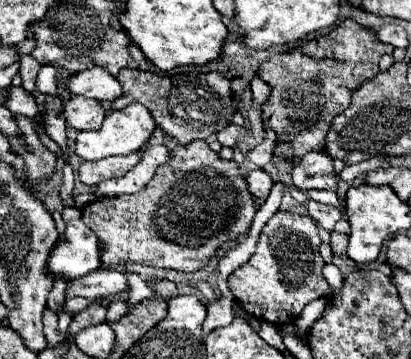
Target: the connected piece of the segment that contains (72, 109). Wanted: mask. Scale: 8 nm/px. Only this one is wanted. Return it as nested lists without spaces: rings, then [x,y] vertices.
[[[72,96],[62,114],[68,126],[76,130],[96,130],[98,126],[102,126],[102,120],[106,116],[104,108],[98,106],[96,100],[86,96]]]

